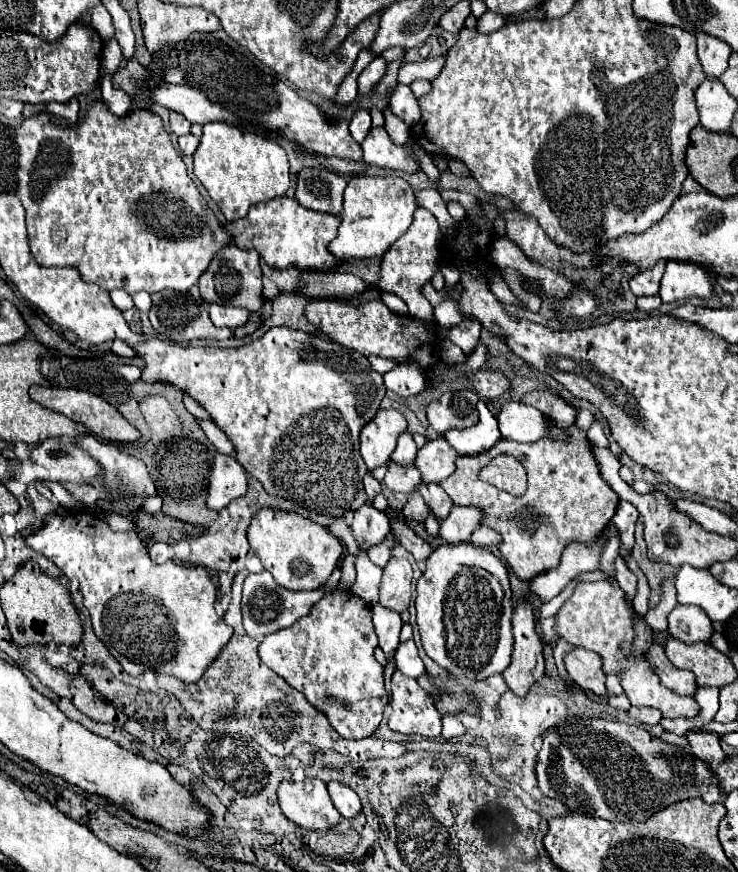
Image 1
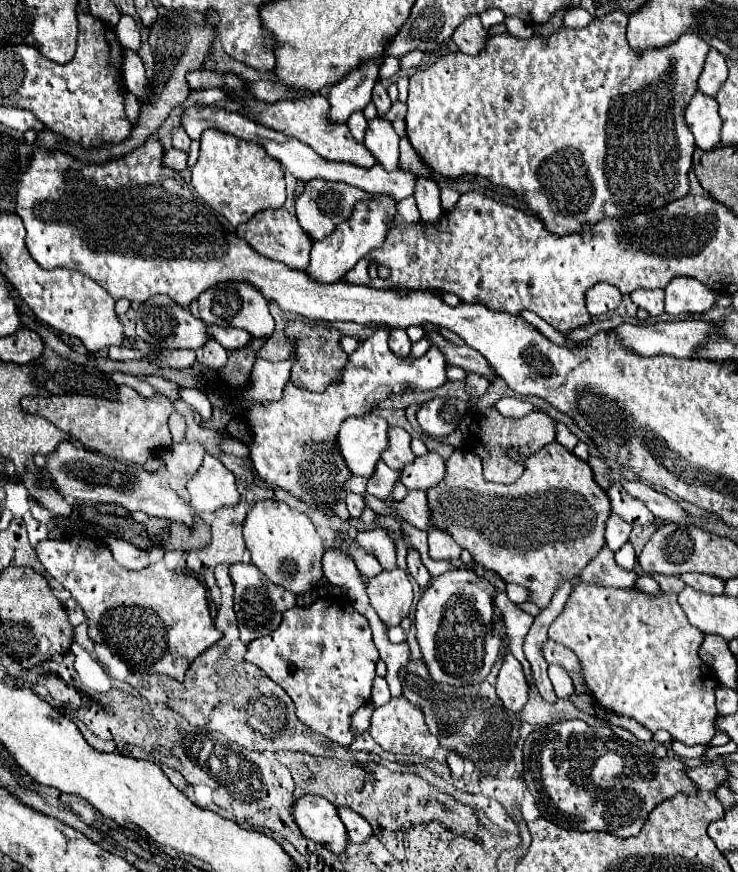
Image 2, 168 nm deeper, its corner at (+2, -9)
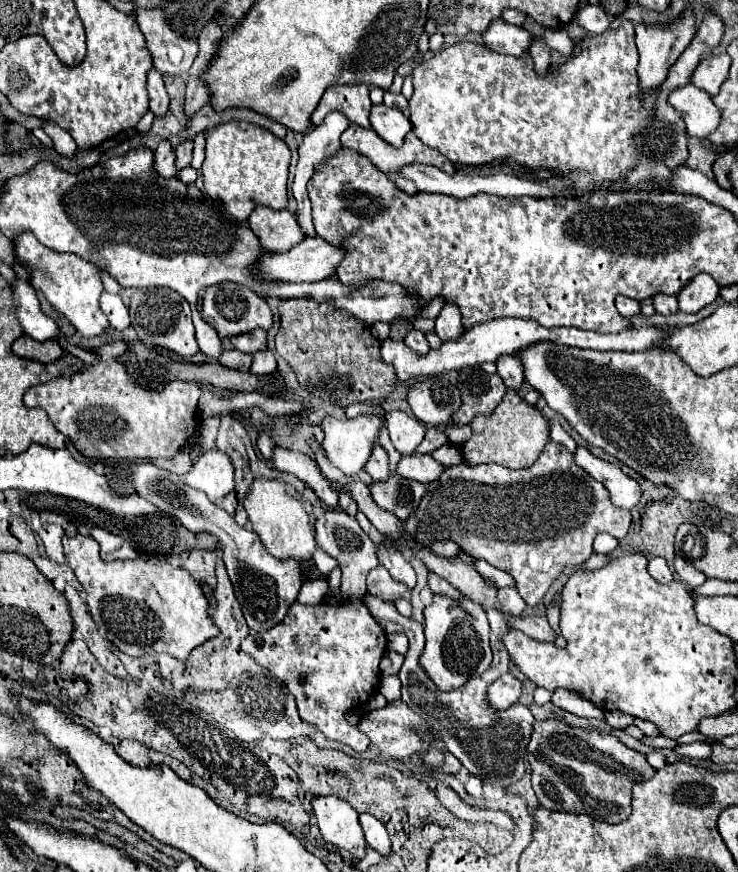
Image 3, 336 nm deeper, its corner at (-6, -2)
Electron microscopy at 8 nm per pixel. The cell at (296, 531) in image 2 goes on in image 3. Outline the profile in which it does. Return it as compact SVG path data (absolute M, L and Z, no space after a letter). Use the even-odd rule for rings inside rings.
M254 477L246 497L244 497L244 509L248 513L248 519L252 523L252 529L260 535L264 547L280 559L298 559L306 561L316 551L314 541L314 515L312 505L308 499L300 497L300 493L292 493L292 487L280 479L266 479L266 477Z

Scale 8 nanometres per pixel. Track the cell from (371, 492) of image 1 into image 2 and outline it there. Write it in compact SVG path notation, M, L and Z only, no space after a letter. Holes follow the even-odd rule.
M350 492L346 496L346 506L348 506L348 512L350 512L352 518L360 518L362 512L364 512L364 508L366 508L366 500L364 500L362 494L352 494Z

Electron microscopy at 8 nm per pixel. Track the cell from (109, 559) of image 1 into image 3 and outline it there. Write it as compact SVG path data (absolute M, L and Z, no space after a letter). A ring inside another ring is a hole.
M64 537L64 555L68 565L76 573L78 581L86 591L86 603L94 623L100 633L122 653L132 657L142 657L150 653L168 653L180 661L186 661L190 651L204 641L218 635L218 627L208 617L208 601L196 581L192 581L190 573L162 559L130 559L130 561L102 561L100 547L92 537Z

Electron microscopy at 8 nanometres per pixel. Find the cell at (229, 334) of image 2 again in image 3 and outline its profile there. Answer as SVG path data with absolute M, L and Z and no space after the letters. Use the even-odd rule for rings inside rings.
M254 329L254 331L250 331L250 333L232 337L230 343L232 343L232 347L236 347L238 351L254 355L254 353L266 349L266 331L264 331L264 329Z

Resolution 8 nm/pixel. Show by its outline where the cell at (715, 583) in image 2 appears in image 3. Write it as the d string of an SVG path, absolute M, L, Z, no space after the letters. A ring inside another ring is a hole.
M676 555L676 559L674 559L674 569L676 569L676 573L680 575L682 583L686 583L690 589L696 589L698 585L702 585L702 583L706 581L706 575L704 575L702 571L698 571L694 565L690 565L688 561L684 561L684 559L678 557L678 555Z

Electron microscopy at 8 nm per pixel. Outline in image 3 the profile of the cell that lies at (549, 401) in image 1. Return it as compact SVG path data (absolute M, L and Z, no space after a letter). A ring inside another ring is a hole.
M508 389L500 405L488 417L476 417L472 421L472 437L462 445L462 457L466 465L480 465L480 463L498 463L506 469L524 469L530 467L538 455L542 453L544 445L548 443L548 421L542 413L528 405L522 395Z

